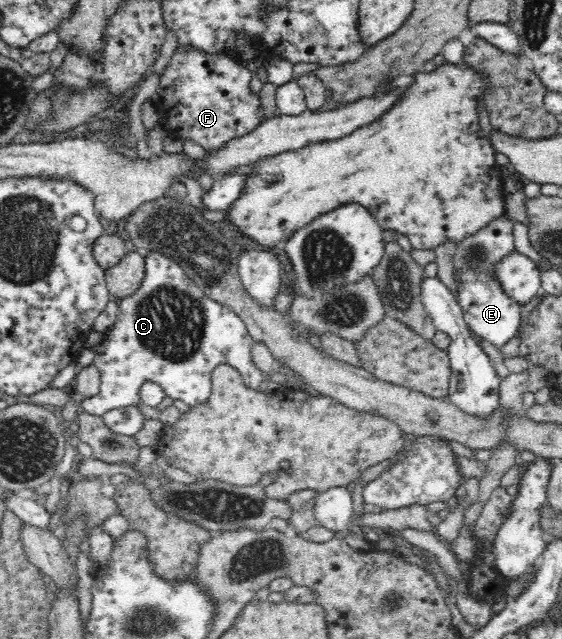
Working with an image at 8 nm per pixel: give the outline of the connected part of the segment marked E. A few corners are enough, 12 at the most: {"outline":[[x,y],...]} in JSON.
{"outline":[[502,213],[455,244],[449,258],[468,329],[504,346],[523,305],[496,266],[516,250]]}

